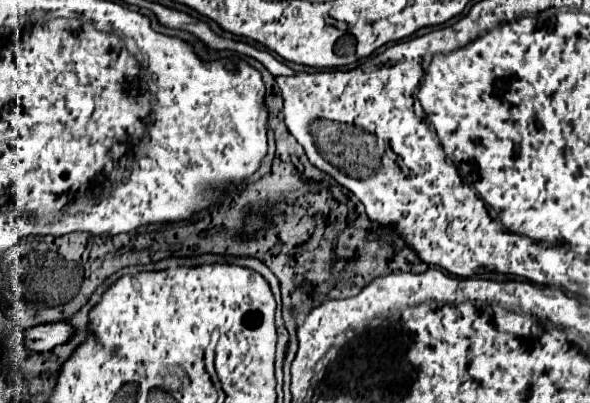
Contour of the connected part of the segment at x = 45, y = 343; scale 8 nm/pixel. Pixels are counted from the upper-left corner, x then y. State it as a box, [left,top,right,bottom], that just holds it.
[23,322,73,352]

